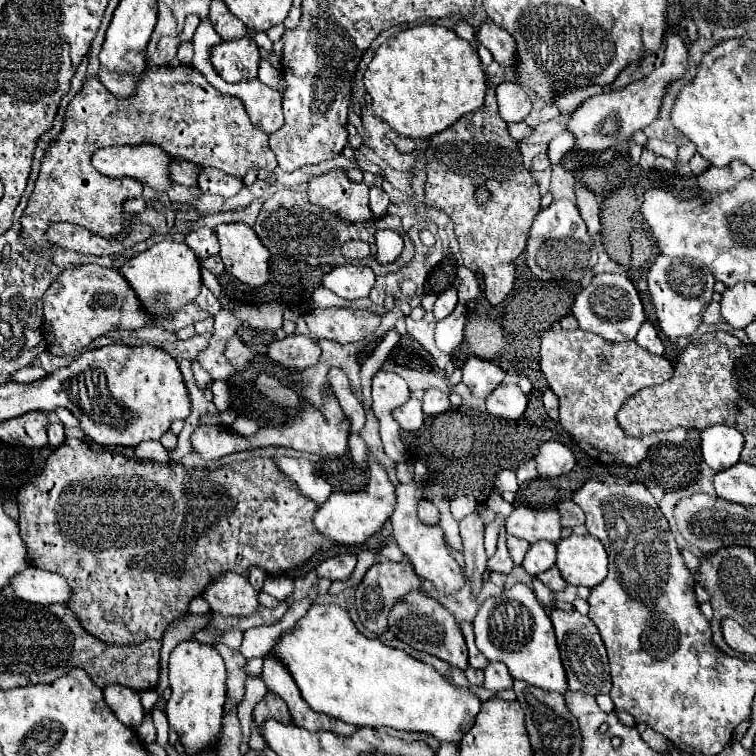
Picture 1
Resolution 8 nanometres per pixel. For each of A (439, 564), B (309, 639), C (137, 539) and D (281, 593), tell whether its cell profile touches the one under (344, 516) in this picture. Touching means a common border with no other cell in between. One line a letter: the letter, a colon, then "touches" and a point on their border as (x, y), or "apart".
A: touches (393, 505)
B: apart
C: touches (318, 530)
D: apart

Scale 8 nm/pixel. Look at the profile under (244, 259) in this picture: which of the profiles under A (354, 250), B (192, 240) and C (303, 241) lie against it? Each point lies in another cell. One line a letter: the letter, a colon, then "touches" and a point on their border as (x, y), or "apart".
A: apart
B: touches (217, 241)
C: touches (269, 255)

